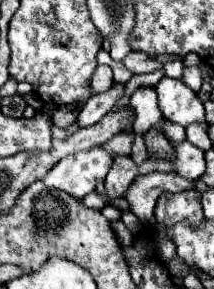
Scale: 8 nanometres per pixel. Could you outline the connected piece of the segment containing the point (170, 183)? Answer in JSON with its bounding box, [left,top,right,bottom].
[124,174,196,224]

